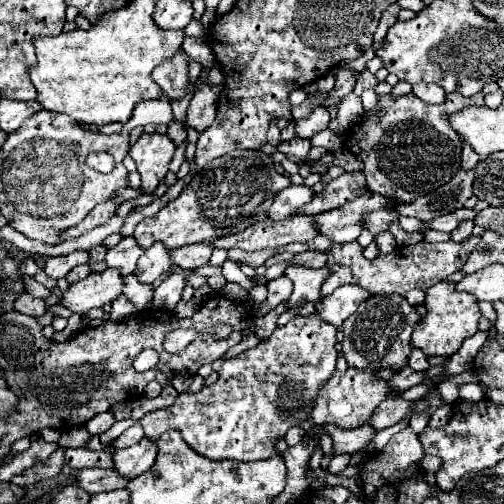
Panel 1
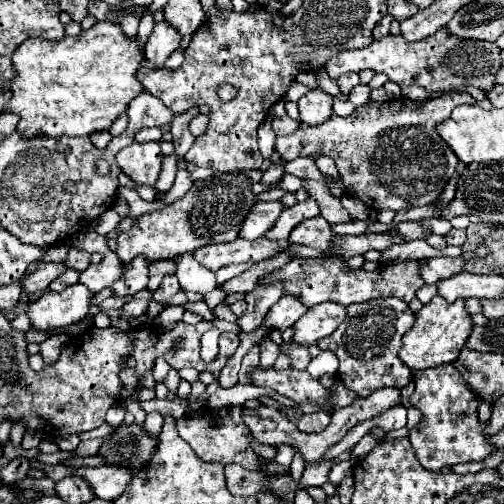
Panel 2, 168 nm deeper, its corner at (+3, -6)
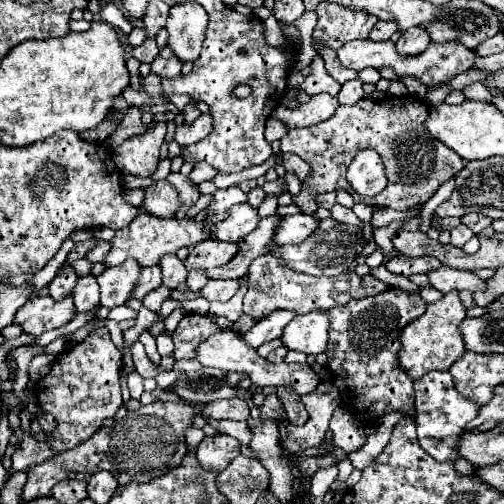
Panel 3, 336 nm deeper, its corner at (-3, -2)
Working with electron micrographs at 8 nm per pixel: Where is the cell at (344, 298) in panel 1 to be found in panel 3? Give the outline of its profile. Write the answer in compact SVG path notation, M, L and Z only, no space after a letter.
M311 312L305 316L295 316L281 334L281 344L287 350L299 350L305 354L321 354L327 348L327 312Z

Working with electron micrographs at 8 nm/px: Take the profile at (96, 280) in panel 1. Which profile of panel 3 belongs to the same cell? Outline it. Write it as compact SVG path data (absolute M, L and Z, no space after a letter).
M49 294L29 298L21 306L21 310L15 314L13 324L19 324L25 334L41 336L47 330L55 330L59 326L65 326L75 316L73 298L67 296L61 302L55 302Z

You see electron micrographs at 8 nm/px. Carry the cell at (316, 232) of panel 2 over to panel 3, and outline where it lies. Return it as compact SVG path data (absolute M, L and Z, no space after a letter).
M295 214L295 216L283 216L279 220L279 230L275 230L275 244L297 244L303 242L313 230L317 228L317 222L313 216L307 214Z

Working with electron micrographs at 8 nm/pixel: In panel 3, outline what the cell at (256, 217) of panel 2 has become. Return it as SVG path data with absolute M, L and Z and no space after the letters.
M237 204L227 210L227 218L217 224L205 224L205 230L211 232L211 238L219 242L239 242L243 236L253 232L259 224L259 214L249 204Z

